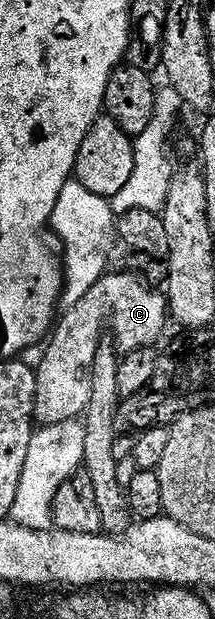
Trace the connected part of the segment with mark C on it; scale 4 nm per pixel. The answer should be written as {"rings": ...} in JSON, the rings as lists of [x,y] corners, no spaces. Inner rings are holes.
{"rings":[[[104,275],[93,289],[89,289],[89,293],[85,293],[85,297],[81,297],[81,301],[77,301],[77,305],[64,313],[50,332],[43,360],[35,367],[35,423],[44,428],[78,420],[86,412],[89,393],[93,393],[93,357],[97,357],[97,349],[104,342],[103,326],[110,315],[118,350],[123,353],[155,347],[169,324],[166,294],[162,290],[154,291],[135,275]]]}

